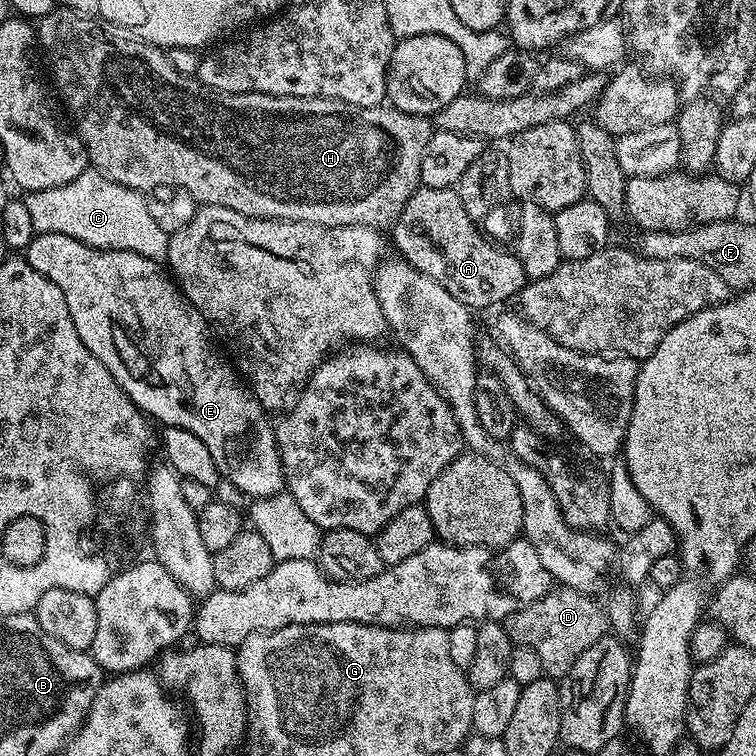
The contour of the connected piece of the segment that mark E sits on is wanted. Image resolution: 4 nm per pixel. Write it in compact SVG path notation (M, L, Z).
M45 232L39 233L38 238L30 242L30 246L26 249L26 259L30 266L34 266L34 270L38 270L38 274L50 278L50 282L54 282L58 290L62 290L66 298L66 306L70 306L70 318L78 330L78 338L82 338L86 350L90 350L90 354L94 354L94 358L98 358L98 362L102 362L102 366L106 366L106 370L114 374L118 386L126 390L128 397L140 407L140 411L145 416L151 418L157 425L160 423L160 426L164 428L181 428L190 430L190 434L198 434L198 442L202 442L210 450L211 456L214 457L214 466L218 466L221 477L234 482L238 490L244 492L246 497L277 496L279 492L285 491L284 467L280 461L280 451L276 445L276 430L269 413L265 412L258 398L238 375L235 367L225 359L221 349L212 348L214 336L208 327L208 320L184 297L176 281L170 278L169 273L157 261L146 258L142 254L123 252L113 248L91 248L86 242L78 242L78 238L66 238L62 234L46 234Z

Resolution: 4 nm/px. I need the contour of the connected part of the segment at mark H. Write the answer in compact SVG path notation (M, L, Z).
M56 6L52 12L38 20L35 29L39 47L43 55L44 52L48 55L48 64L52 67L51 83L70 116L72 111L71 119L74 121L75 131L80 133L80 141L84 143L89 165L122 186L137 190L168 188L164 190L188 192L194 197L197 205L222 206L226 210L234 210L238 214L263 220L297 220L322 226L370 226L377 230L384 230L395 224L406 202L410 202L417 188L421 187L422 158L434 131L433 121L429 117L399 112L397 108L391 106L359 108L341 100L327 100L321 96L306 98L305 96L271 96L257 92L246 94L215 92L201 84L195 76L178 74L178 70L170 66L170 58L165 49L158 48L155 44L148 44L145 40L133 38L131 35L121 34L105 26L99 19L82 12L75 12L72 8Z

